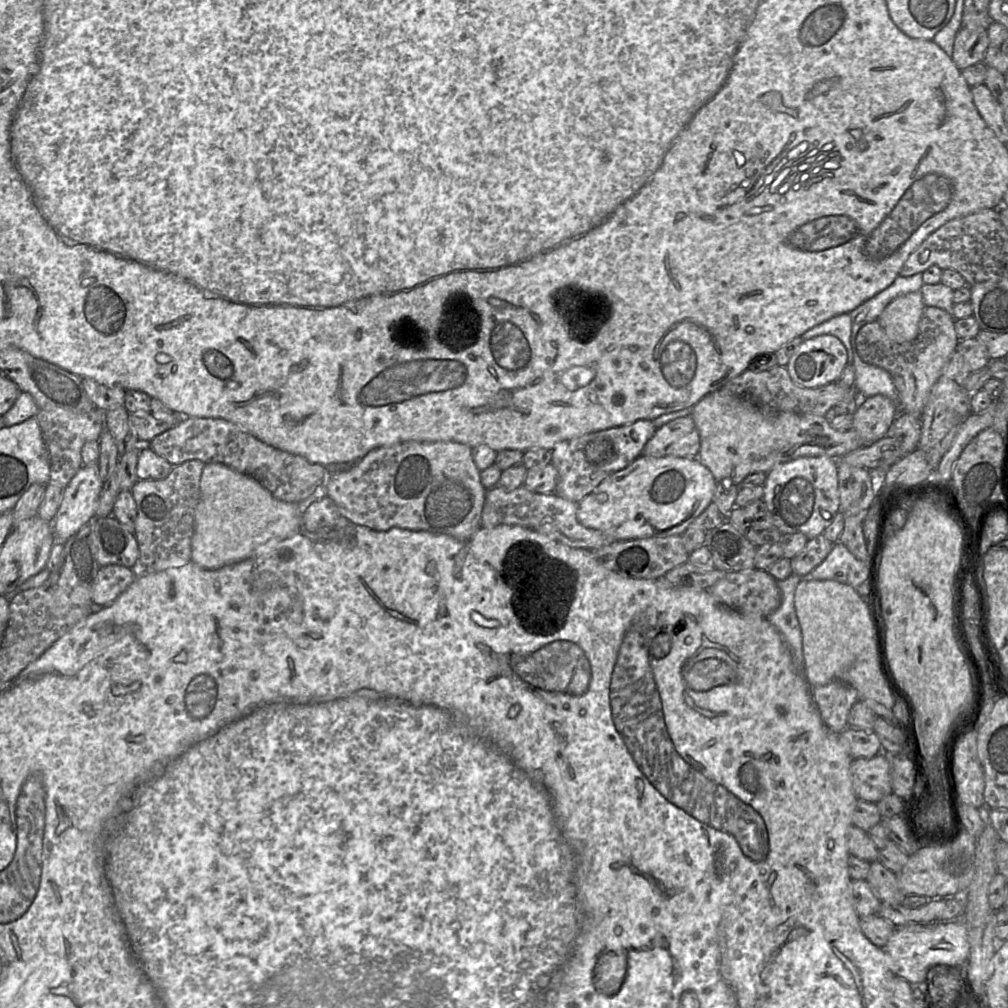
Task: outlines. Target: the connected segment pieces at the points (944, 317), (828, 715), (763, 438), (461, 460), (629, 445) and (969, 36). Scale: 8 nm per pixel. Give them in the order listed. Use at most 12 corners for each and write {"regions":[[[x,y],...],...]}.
{"regions":[[[926,307],[917,337],[893,342],[877,321],[860,358],[891,375],[899,413],[920,419],[957,351],[955,320]],[[832,681],[812,687],[826,726],[834,733],[848,727],[859,692]],[[721,388],[694,405],[697,458],[724,488],[862,447],[824,416]],[[407,441],[327,476],[342,517],[468,540],[472,448]],[[651,420],[557,443],[553,493],[578,504],[643,451]],[[961,27],[952,60],[961,71],[983,62],[987,30]]]}

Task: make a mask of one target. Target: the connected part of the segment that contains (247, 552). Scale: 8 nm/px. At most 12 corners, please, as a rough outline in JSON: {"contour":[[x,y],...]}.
{"contour":[[205,463],[191,561],[216,570],[302,531],[304,502]]}

